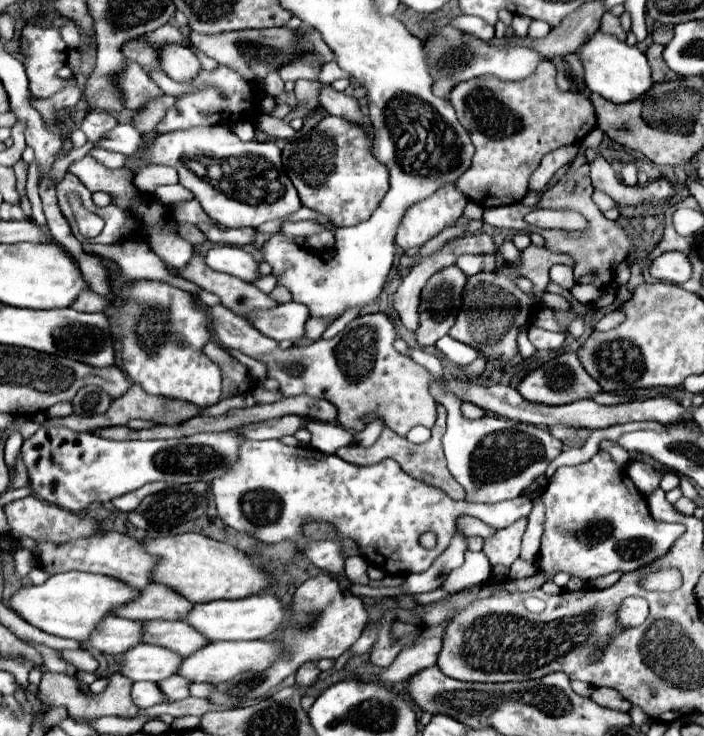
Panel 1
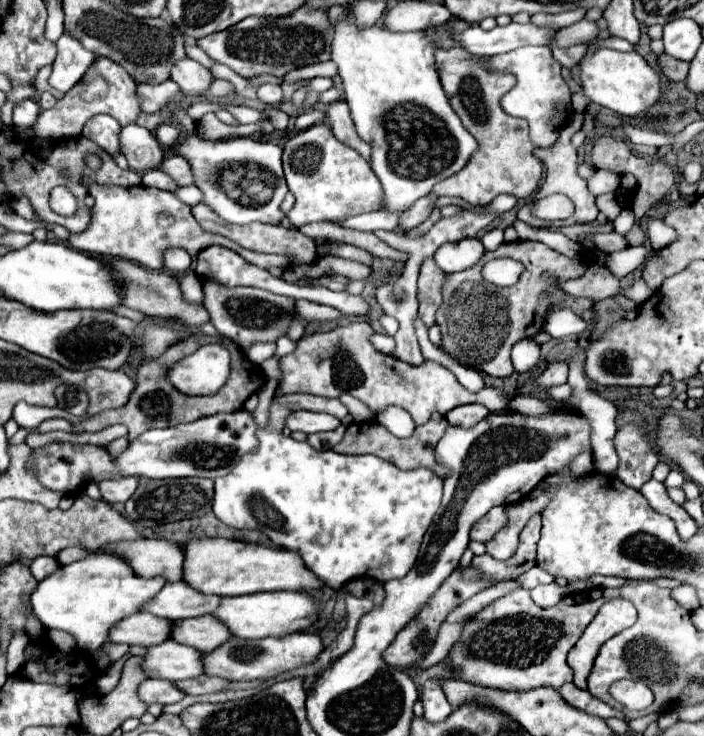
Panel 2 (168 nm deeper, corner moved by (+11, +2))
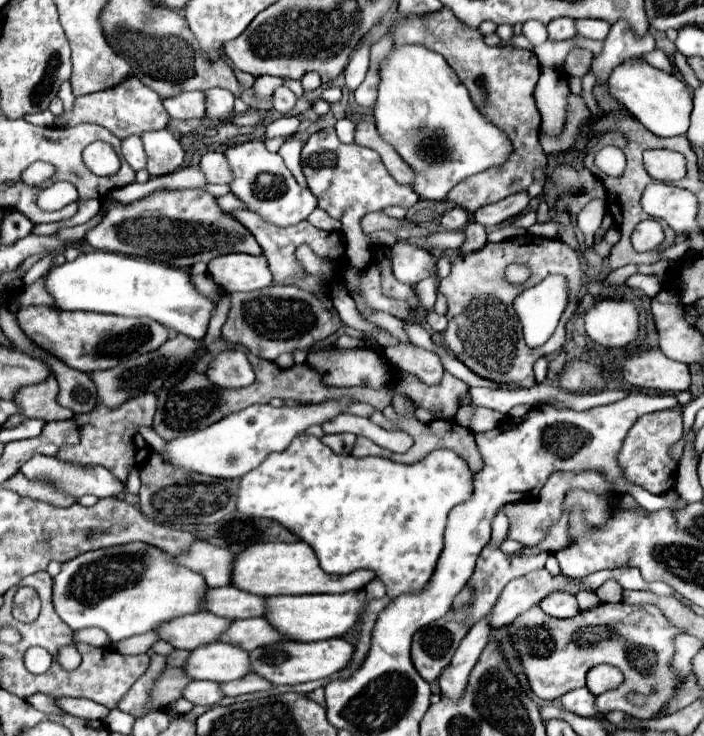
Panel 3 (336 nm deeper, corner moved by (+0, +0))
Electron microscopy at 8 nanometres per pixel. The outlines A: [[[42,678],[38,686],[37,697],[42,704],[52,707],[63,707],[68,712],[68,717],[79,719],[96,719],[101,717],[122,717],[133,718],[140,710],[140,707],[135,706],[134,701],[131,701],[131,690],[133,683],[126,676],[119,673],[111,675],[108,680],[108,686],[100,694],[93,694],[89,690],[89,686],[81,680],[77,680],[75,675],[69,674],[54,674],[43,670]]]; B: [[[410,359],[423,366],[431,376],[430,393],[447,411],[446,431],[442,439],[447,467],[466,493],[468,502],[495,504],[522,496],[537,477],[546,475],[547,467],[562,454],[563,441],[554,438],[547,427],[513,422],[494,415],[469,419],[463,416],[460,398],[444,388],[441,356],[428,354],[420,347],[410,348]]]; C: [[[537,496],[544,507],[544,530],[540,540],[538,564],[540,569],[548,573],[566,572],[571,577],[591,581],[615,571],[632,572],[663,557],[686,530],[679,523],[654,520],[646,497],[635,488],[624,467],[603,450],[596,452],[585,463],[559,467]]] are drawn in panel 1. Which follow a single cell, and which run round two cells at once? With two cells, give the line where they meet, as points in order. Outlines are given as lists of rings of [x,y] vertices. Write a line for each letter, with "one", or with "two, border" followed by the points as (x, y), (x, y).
A: one
B: one
C: one

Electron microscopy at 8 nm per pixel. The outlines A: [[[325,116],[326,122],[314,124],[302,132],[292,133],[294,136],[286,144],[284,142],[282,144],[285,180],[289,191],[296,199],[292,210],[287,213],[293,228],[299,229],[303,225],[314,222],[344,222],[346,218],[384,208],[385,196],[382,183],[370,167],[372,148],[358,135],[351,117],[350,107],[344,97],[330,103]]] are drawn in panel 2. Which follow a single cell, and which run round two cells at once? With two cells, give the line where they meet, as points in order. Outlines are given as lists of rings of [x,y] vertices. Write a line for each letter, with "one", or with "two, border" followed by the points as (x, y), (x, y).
A: two, border (325, 122), (330, 126), (330, 131), (336, 138), (355, 149), (369, 163)

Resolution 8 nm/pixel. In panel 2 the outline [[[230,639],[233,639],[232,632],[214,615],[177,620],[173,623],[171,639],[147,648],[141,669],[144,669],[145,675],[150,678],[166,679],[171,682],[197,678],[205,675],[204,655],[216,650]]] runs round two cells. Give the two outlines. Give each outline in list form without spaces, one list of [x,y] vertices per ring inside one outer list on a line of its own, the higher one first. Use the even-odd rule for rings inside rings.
[[[214,615],[198,616],[173,623],[171,639],[197,648],[199,652],[209,654],[221,644],[233,639],[228,626]]]
[[[169,639],[147,648],[141,669],[150,678],[171,682],[197,678],[205,675],[204,655],[197,648]]]

